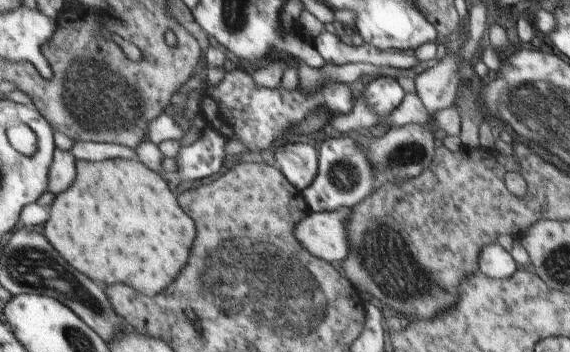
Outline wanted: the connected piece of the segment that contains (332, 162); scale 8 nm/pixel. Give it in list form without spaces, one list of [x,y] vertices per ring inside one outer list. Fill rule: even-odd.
[[[322,136],[319,147],[319,173],[313,183],[304,189],[304,200],[308,209],[313,213],[323,211],[350,210],[361,201],[367,199],[375,191],[377,186],[376,166],[365,155],[365,147],[355,145],[349,137],[330,138]]]

